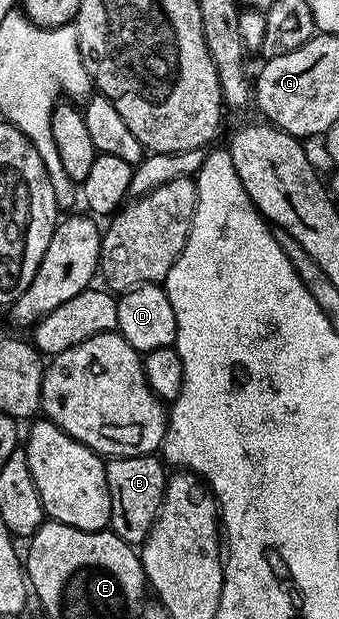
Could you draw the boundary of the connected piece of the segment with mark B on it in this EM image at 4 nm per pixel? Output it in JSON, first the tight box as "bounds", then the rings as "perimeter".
{"bounds":[105,454,167,544],"perimeter":[[[151,454],[138,458],[110,458],[105,462],[105,475],[107,488],[111,492],[111,520],[108,529],[130,544],[144,543],[155,524],[165,495],[167,470],[162,459]]]}

